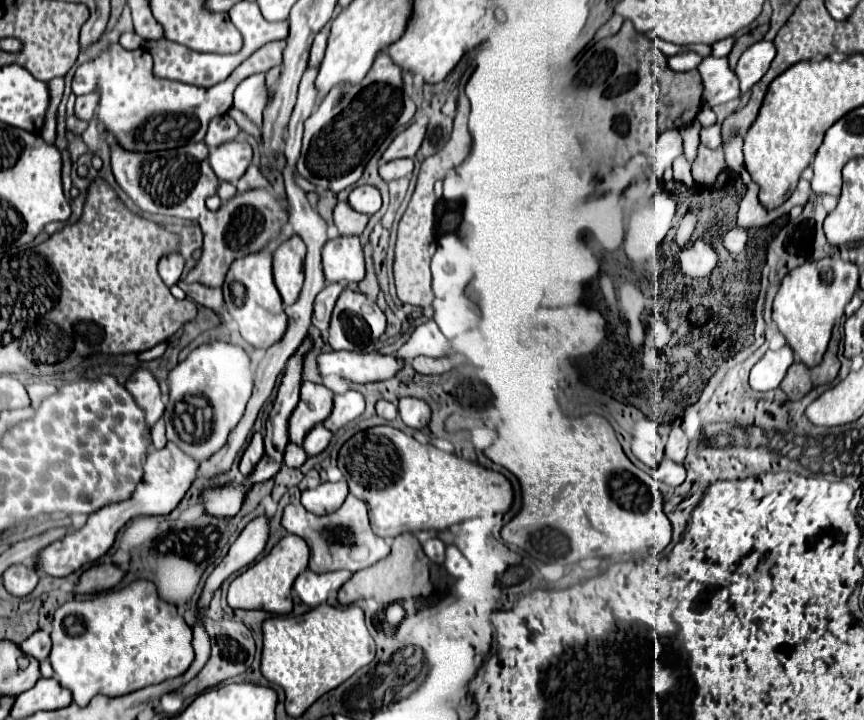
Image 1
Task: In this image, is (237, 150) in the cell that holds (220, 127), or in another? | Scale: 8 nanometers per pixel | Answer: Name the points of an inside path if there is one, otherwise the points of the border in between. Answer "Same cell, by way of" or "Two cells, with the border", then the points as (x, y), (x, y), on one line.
Two cells, with the border (209, 151), (213, 150), (215, 147), (218, 147), (219, 145), (222, 145), (223, 143), (226, 143), (227, 141), (232, 141), (239, 138)

